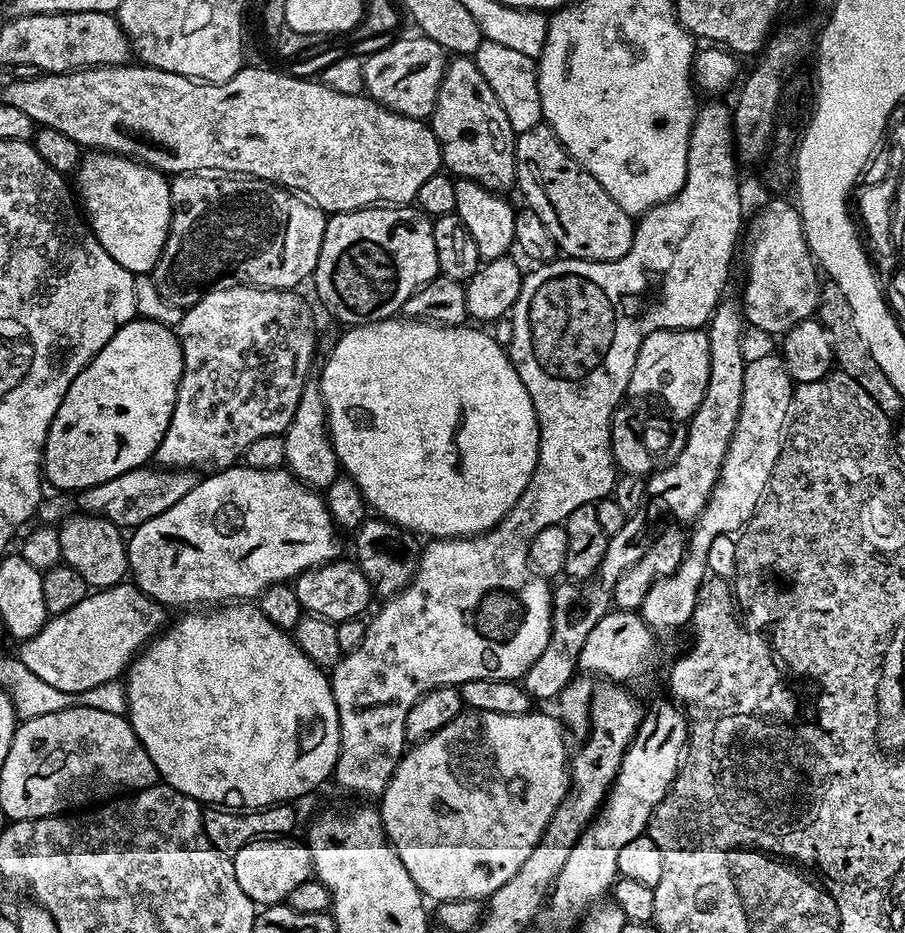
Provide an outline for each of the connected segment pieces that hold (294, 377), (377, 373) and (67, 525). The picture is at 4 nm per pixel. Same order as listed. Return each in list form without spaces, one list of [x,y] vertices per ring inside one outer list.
[[[236,284],[232,288],[216,288],[207,292],[197,304],[191,305],[181,315],[178,325],[180,347],[184,349],[184,376],[180,380],[180,389],[176,395],[176,405],[172,411],[172,417],[168,423],[168,429],[164,431],[164,437],[156,447],[154,460],[164,470],[219,470],[231,468],[243,457],[247,447],[258,438],[267,435],[284,434],[294,418],[294,412],[302,398],[304,384],[310,379],[308,371],[312,368],[312,355],[316,352],[316,324],[312,321],[312,308],[300,297],[296,290],[282,288],[254,288],[247,284]]]
[[[393,318],[390,320],[379,320],[377,324],[357,324],[349,327],[348,332],[336,345],[332,348],[332,353],[328,356],[328,361],[324,364],[324,373],[318,376],[320,390],[325,400],[325,410],[328,416],[328,433],[331,436],[331,444],[336,456],[339,460],[339,467],[352,479],[354,483],[360,487],[360,492],[364,496],[365,505],[369,509],[372,508],[373,513],[379,514],[383,519],[392,521],[399,528],[406,528],[413,534],[419,534],[421,537],[427,538],[471,538],[482,532],[489,532],[498,522],[502,522],[502,518],[514,506],[514,502],[518,502],[518,498],[522,494],[522,490],[526,490],[526,486],[530,482],[530,478],[536,469],[536,459],[538,458],[538,450],[540,449],[540,427],[536,421],[536,411],[530,402],[530,394],[526,390],[526,386],[522,386],[522,378],[518,378],[516,367],[506,351],[503,343],[499,344],[492,336],[487,336],[484,332],[479,332],[476,328],[468,328],[469,326],[449,326],[447,324],[437,324],[427,320],[418,320],[415,318]]]
[[[73,514],[59,525],[61,554],[65,565],[82,576],[89,589],[112,587],[129,575],[125,533],[102,516]]]

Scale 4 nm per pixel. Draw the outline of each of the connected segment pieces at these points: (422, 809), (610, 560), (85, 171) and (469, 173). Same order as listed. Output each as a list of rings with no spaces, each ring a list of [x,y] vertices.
[[[465,710],[450,722],[446,722],[441,729],[430,733],[420,743],[413,743],[401,756],[390,782],[386,786],[384,795],[379,797],[378,811],[380,821],[384,823],[384,833],[388,835],[388,842],[398,854],[402,866],[406,866],[406,874],[414,878],[420,895],[432,902],[445,900],[478,900],[487,901],[514,874],[518,874],[518,866],[530,858],[534,846],[542,838],[550,818],[562,802],[562,798],[570,790],[570,748],[566,743],[566,732],[555,715],[547,716],[544,712],[529,710],[517,716],[494,714],[493,712],[473,712]]]
[[[640,514],[629,515],[621,528],[614,536],[609,537],[606,552],[603,554],[602,562],[599,569],[592,579],[583,582],[564,582],[568,584],[555,585],[552,593],[552,633],[550,634],[550,642],[546,650],[542,652],[538,658],[538,662],[534,662],[534,666],[530,666],[528,673],[522,677],[522,687],[529,697],[540,700],[548,700],[559,697],[560,692],[574,678],[573,668],[580,663],[580,655],[582,654],[582,646],[586,646],[586,638],[590,634],[590,630],[594,630],[594,626],[598,626],[600,619],[604,617],[610,610],[613,603],[613,588],[617,584],[618,578],[624,575],[628,568],[634,564],[639,556],[641,547],[645,545],[644,540],[644,520]]]
[[[92,150],[80,162],[74,188],[86,217],[87,227],[92,229],[92,235],[106,250],[106,254],[110,254],[110,258],[118,262],[118,266],[133,274],[151,273],[160,260],[164,243],[168,238],[168,227],[172,225],[172,185],[169,177],[149,164],[129,160],[128,157],[118,156],[115,152]]]
[[[456,54],[447,61],[430,127],[440,143],[443,167],[453,177],[472,180],[497,194],[503,193],[503,188],[511,189],[515,185],[517,133],[511,128],[490,83],[467,55]]]

